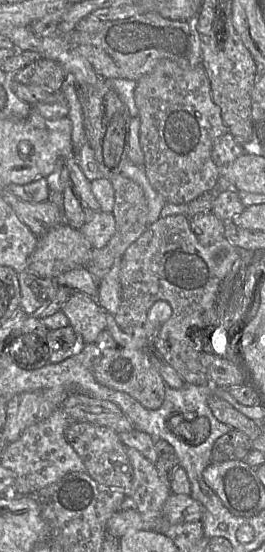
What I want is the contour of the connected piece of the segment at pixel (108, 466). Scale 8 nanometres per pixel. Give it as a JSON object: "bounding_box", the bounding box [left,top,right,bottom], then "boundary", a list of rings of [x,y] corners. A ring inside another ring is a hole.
{"bounding_box":[65,422,133,490],"boundary":[[[75,422],[65,430],[65,437],[82,459],[86,472],[93,480],[111,489],[129,490],[133,479],[133,468],[126,454],[125,445],[117,432],[101,425]]]}

